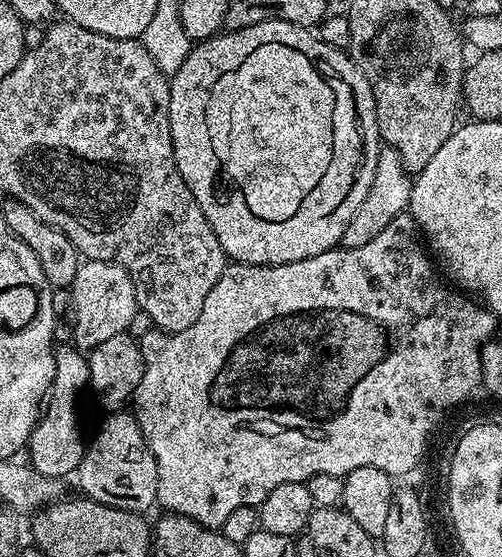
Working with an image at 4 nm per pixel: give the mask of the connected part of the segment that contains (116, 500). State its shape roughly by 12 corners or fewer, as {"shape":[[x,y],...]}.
{"shape":[[129,412],[104,415],[75,471],[85,498],[140,514],[159,472]]}

